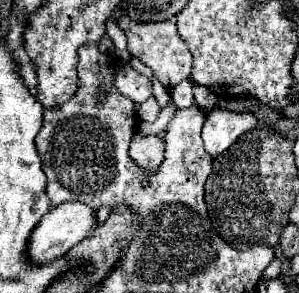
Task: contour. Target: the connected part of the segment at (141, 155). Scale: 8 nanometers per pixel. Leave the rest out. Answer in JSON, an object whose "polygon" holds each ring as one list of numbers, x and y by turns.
{"polygon":[[136,132,130,144,130,156,146,174,154,174,164,160,164,142,158,136,138,136]]}

